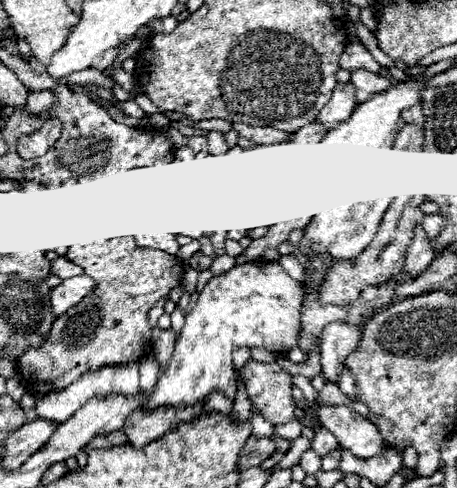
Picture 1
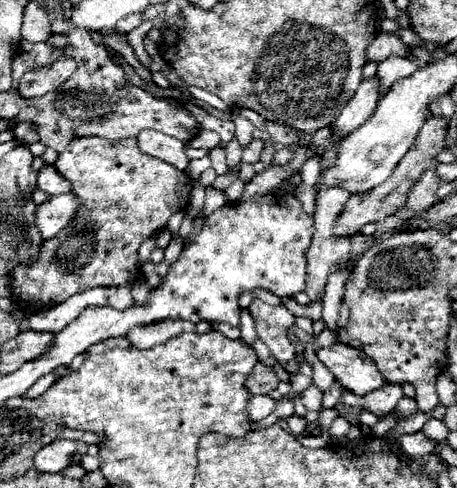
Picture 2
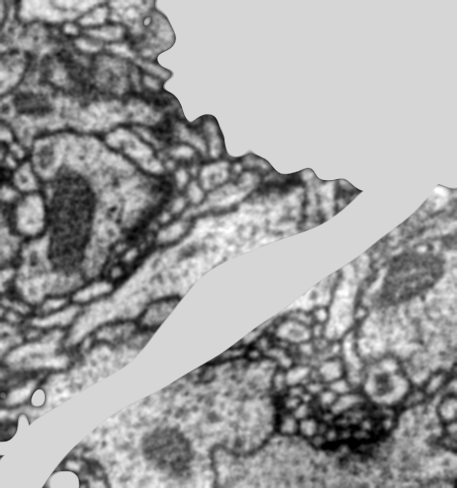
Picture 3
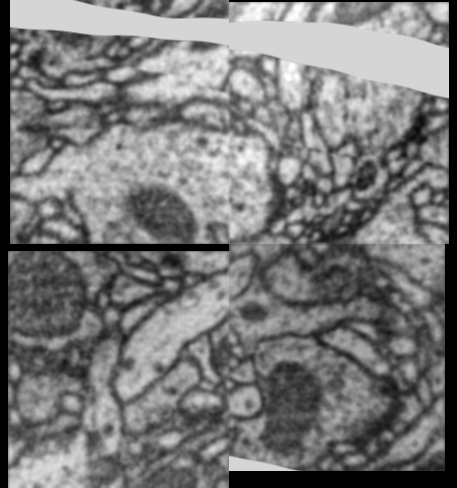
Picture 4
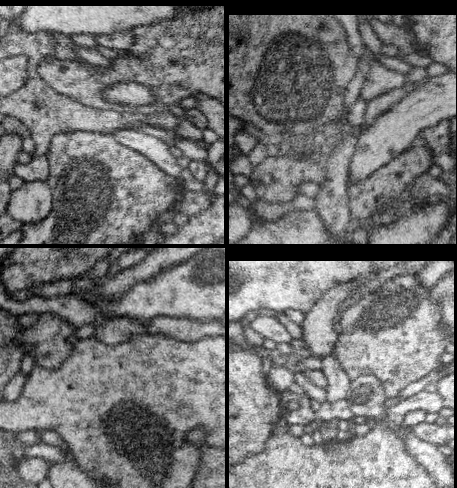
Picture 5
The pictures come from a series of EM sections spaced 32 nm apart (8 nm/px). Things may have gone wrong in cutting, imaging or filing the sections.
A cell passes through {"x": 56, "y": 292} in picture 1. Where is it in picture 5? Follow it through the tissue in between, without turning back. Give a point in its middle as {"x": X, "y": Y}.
{"x": 31, "y": 203}

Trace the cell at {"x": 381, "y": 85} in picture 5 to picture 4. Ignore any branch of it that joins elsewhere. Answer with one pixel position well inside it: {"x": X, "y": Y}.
{"x": 126, "y": 290}

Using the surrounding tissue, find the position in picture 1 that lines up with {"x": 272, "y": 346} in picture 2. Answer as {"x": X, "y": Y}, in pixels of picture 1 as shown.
{"x": 267, "y": 409}

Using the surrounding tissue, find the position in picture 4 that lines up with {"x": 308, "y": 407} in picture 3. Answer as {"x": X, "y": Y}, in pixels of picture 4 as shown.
{"x": 300, "y": 212}

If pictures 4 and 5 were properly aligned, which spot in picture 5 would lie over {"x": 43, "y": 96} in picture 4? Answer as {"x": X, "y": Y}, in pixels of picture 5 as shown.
{"x": 7, "y": 310}

